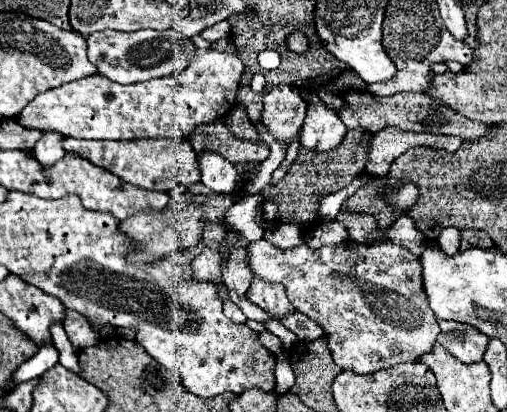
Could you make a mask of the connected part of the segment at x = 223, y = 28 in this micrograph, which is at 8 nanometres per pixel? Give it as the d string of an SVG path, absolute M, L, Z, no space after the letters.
M221 21L221 23L217 23L213 27L207 27L205 31L201 31L201 37L207 39L207 41L211 41L211 43L215 43L215 41L227 37L227 35L229 35L229 23L227 21Z

